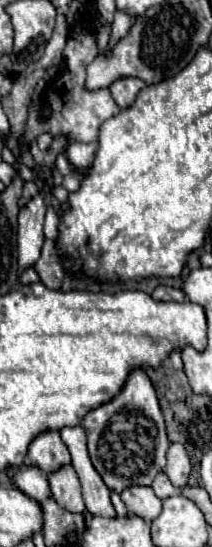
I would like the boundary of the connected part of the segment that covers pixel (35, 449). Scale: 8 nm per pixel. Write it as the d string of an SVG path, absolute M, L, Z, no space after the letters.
M48 431L38 435L28 451L28 463L42 469L44 475L54 473L62 465L70 463L70 451L62 443L58 431Z

